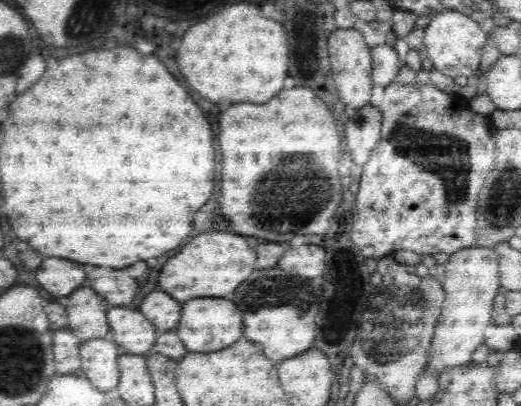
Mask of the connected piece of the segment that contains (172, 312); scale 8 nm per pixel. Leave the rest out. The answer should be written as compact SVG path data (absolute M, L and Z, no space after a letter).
M163 291L149 293L141 303L141 314L160 331L176 330L181 319L181 303Z

